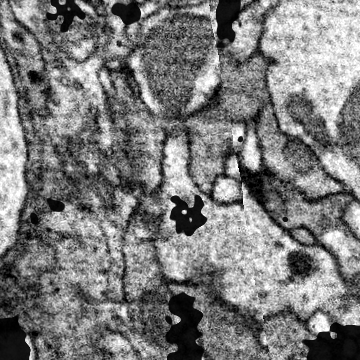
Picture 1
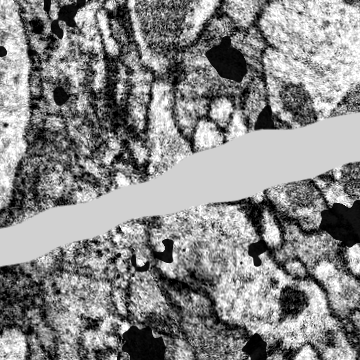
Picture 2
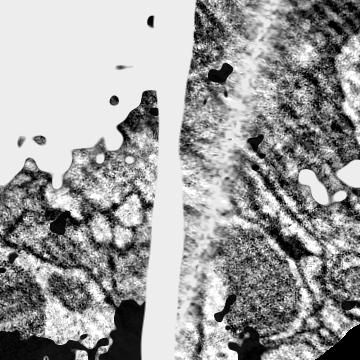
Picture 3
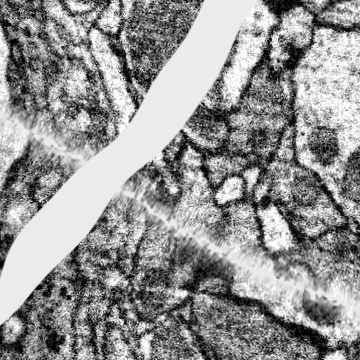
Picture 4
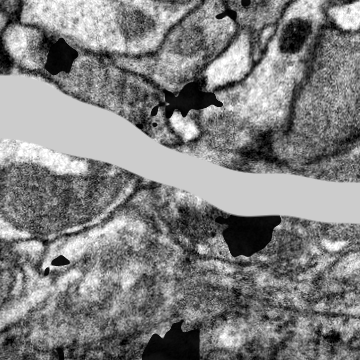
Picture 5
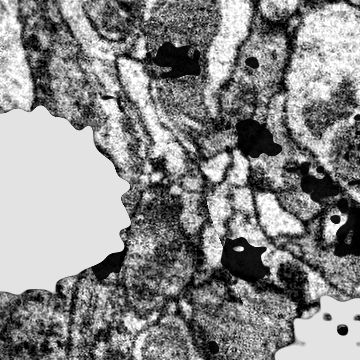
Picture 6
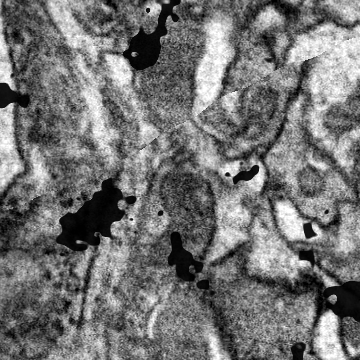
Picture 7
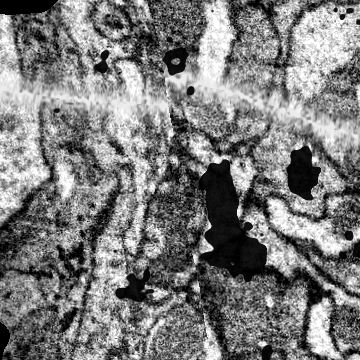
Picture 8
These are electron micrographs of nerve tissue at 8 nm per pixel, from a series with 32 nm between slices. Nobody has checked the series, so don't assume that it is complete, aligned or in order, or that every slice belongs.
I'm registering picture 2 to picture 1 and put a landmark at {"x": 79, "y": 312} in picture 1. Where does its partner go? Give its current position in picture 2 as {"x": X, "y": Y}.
{"x": 78, "y": 320}

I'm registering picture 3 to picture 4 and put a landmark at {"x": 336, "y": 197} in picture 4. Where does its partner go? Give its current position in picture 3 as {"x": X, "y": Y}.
{"x": 28, "y": 258}

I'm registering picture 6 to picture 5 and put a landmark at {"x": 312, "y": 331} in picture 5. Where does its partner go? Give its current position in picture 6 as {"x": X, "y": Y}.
{"x": 50, "y": 327}

